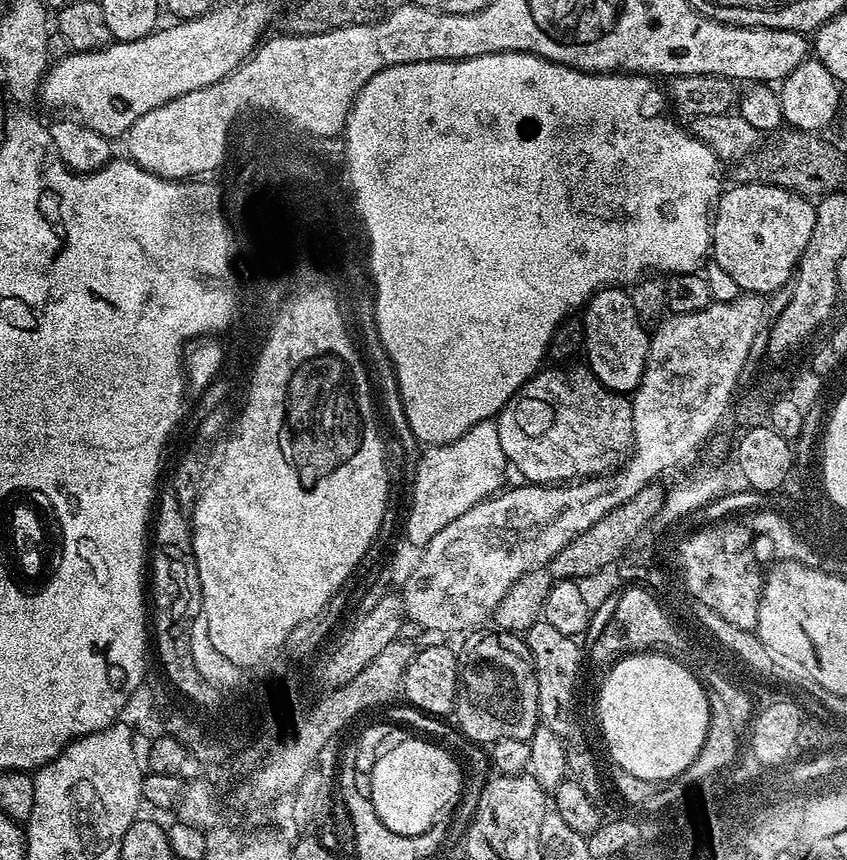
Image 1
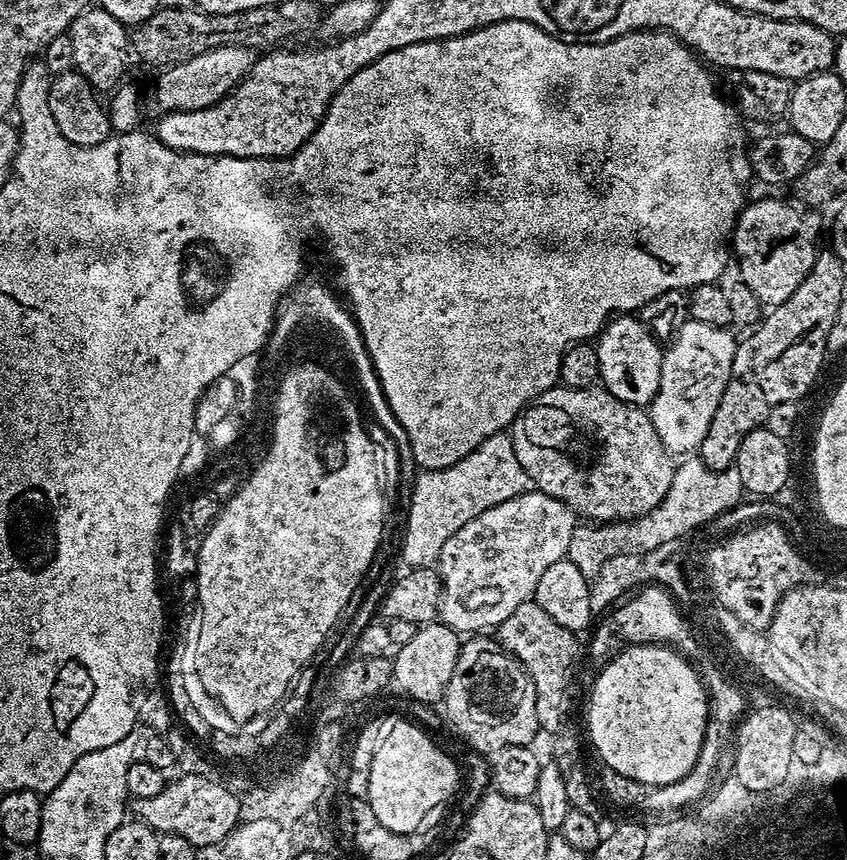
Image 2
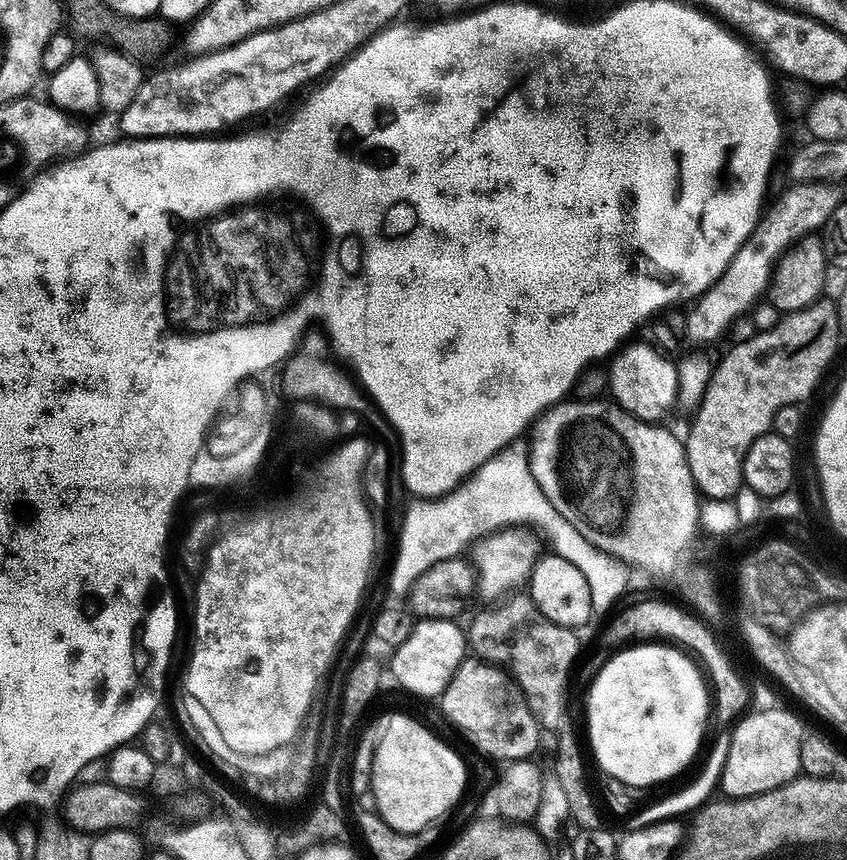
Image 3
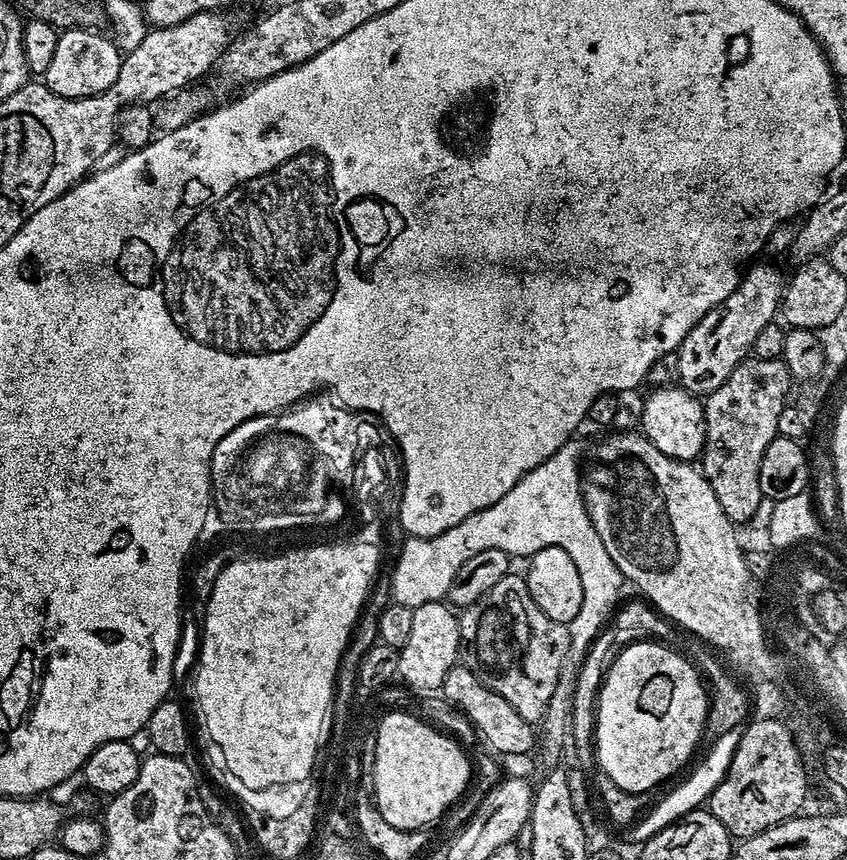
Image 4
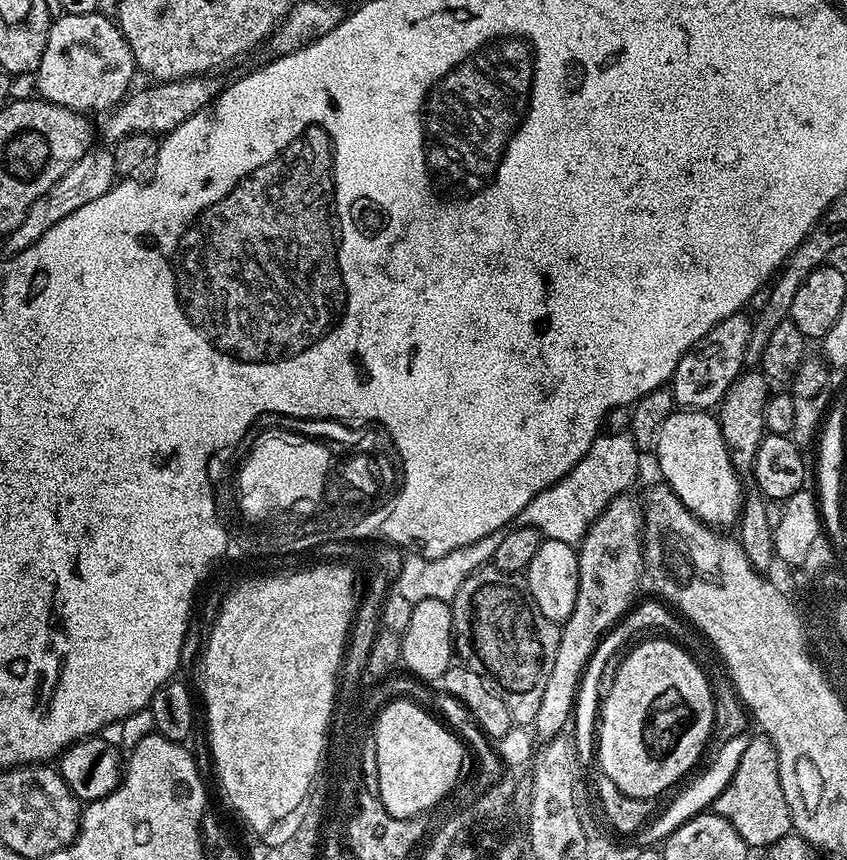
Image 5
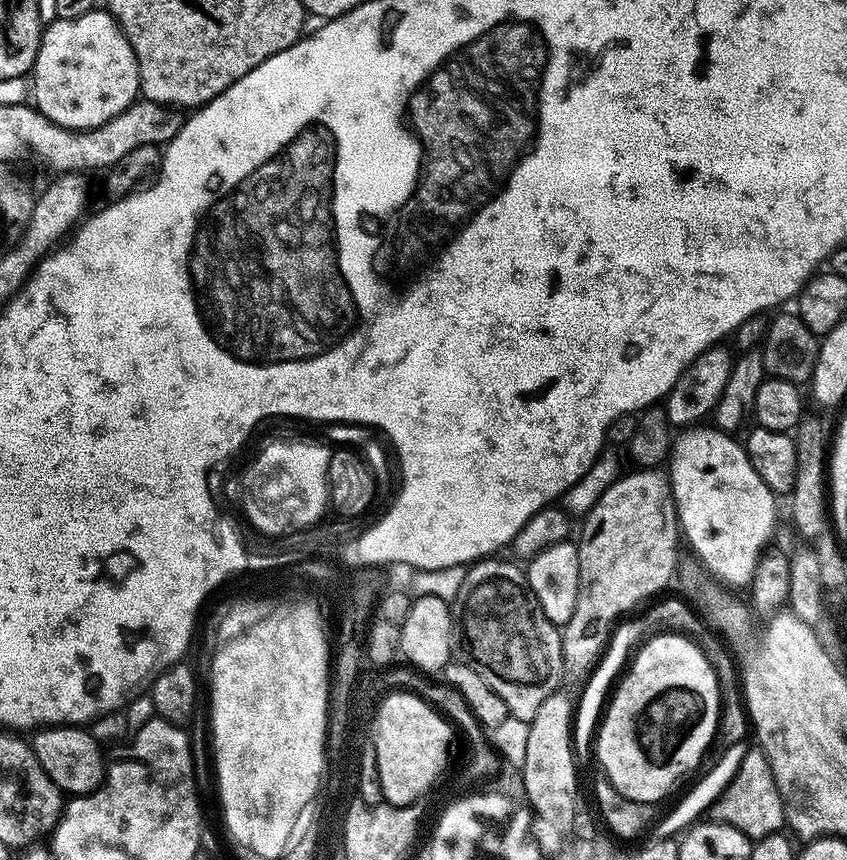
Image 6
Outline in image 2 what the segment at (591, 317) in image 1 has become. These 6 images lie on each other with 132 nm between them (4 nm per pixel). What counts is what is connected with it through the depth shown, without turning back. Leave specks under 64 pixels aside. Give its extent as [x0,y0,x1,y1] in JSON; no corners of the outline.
[595,314,664,406]

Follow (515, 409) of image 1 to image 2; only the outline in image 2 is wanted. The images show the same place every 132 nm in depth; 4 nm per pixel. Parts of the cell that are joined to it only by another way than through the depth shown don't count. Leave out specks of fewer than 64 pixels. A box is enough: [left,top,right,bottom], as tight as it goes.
[510,386,677,522]

